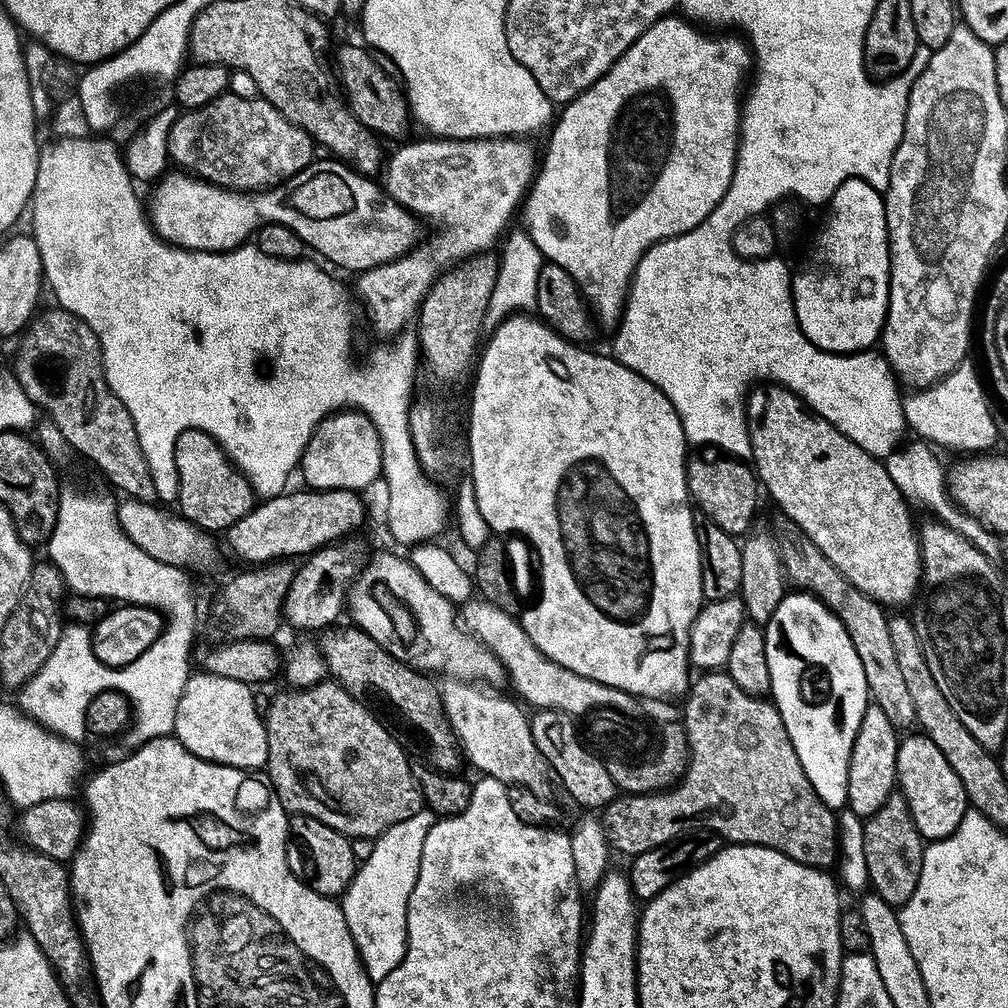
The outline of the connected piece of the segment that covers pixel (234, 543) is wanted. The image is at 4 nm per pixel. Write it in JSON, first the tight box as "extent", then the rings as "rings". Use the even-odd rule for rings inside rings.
{"extent":[226,491,366,566],"rings":[[[289,491],[263,501],[250,515],[228,529],[226,539],[231,550],[250,566],[264,566],[292,556],[307,558],[321,548],[331,547],[355,535],[366,520],[361,495],[352,491]]]}

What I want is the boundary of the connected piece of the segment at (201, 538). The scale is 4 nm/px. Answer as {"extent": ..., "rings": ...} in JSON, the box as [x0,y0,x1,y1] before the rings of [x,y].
{"extent":[119,499,220,573],"rings":[[[125,499],[119,505],[120,524],[124,534],[131,538],[142,550],[167,566],[178,567],[189,573],[208,572],[220,560],[217,537],[211,532],[203,532],[197,524],[191,524],[179,514],[171,516],[163,507],[143,504],[142,501]]]}

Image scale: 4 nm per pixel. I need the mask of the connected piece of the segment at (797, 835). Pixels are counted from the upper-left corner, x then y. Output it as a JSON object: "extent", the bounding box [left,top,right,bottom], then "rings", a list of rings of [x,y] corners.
{"extent":[602,670,842,870],"rings":[[[717,670],[711,674],[704,674],[699,677],[701,680],[691,685],[690,691],[686,697],[688,705],[684,708],[684,717],[682,723],[688,730],[688,751],[690,759],[688,762],[688,771],[674,788],[666,792],[653,792],[650,796],[629,796],[621,795],[614,803],[608,805],[602,812],[602,823],[604,833],[608,835],[608,842],[613,853],[621,852],[627,858],[635,858],[646,854],[650,850],[658,850],[658,846],[673,844],[676,840],[687,837],[690,832],[713,832],[718,834],[729,845],[732,846],[751,846],[753,848],[769,848],[778,854],[786,854],[794,862],[798,862],[807,868],[818,868],[821,870],[832,870],[837,867],[838,861],[842,855],[840,850],[840,834],[838,827],[838,816],[833,809],[818,798],[818,790],[810,786],[810,778],[806,778],[806,770],[802,770],[802,762],[798,759],[798,750],[794,750],[794,742],[790,742],[790,734],[786,730],[786,722],[782,722],[782,714],[776,709],[775,703],[767,699],[751,696],[734,682],[723,671]]]}

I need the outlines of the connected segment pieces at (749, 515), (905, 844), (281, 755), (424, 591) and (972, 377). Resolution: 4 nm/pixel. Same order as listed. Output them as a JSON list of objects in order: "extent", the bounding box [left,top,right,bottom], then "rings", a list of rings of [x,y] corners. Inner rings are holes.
[{"extent":[688,450,762,538],"rings":[[[700,450],[688,458],[688,494],[693,505],[726,534],[744,538],[753,531],[756,507],[762,497],[762,485],[753,469],[743,460],[716,450]]]},{"extent":[864,794,926,910],"rings":[[[893,794],[886,806],[866,821],[864,841],[869,885],[892,908],[899,910],[906,907],[920,885],[926,841],[910,814],[910,806],[903,794]]]},{"extent":[266,682,425,842],"rings":[[[323,682],[307,690],[285,691],[278,693],[273,698],[272,705],[266,708],[266,723],[268,725],[268,767],[266,776],[272,785],[272,789],[276,792],[276,797],[279,798],[282,806],[289,814],[318,818],[318,822],[326,822],[326,826],[330,826],[330,830],[338,830],[342,835],[356,842],[361,842],[360,840],[375,842],[394,826],[398,826],[398,822],[407,822],[410,818],[414,818],[414,814],[425,811],[422,790],[412,773],[413,761],[408,761],[403,746],[392,737],[391,730],[368,709],[369,705],[365,701],[358,700],[351,696],[349,692],[345,692],[344,687],[339,682]]]},{"extent":[346,552,506,686],"rings":[[[388,552],[375,556],[356,577],[346,601],[355,627],[374,638],[374,642],[380,643],[390,655],[407,661],[416,670],[428,674],[444,672],[445,677],[483,686],[498,686],[494,684],[503,680],[505,683],[506,673],[499,658],[475,635],[465,631],[458,619],[457,605],[430,586],[411,559],[404,557],[403,560]]]},{"extent":[904,362,1001,454],"rings":[[[965,362],[935,388],[920,390],[907,397],[904,400],[904,417],[908,420],[908,428],[916,431],[921,441],[937,449],[953,448],[956,452],[968,452],[964,454],[984,454],[995,449],[992,447],[1001,443],[1000,431],[992,417],[993,405],[988,404],[989,393],[982,376],[981,380],[972,362]]]}]

